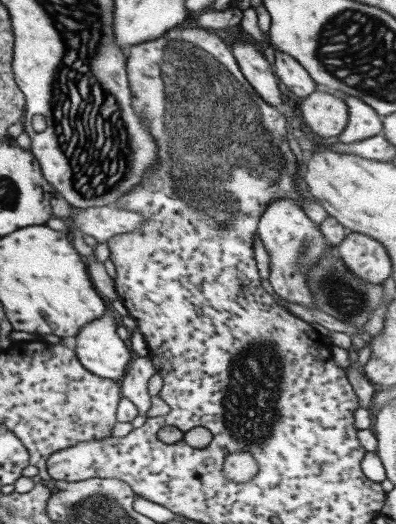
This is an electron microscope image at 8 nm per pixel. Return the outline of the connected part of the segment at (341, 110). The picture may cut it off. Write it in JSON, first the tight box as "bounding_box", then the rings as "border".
{"bounding_box":[299,91,349,138],"border":[[[314,91],[299,109],[302,120],[321,138],[339,136],[349,123],[348,105],[338,94]]]}

